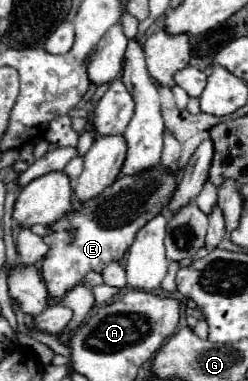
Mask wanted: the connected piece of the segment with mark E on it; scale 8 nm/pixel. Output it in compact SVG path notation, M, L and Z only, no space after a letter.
M157 165L137 175L123 175L111 183L101 195L81 203L77 211L69 211L59 221L47 225L51 235L43 235L43 241L49 245L47 255L41 263L41 277L47 285L49 297L59 301L65 293L85 281L89 271L101 273L109 263L121 261L125 251L131 247L137 231L149 223L149 219L161 215L181 179L181 171Z

